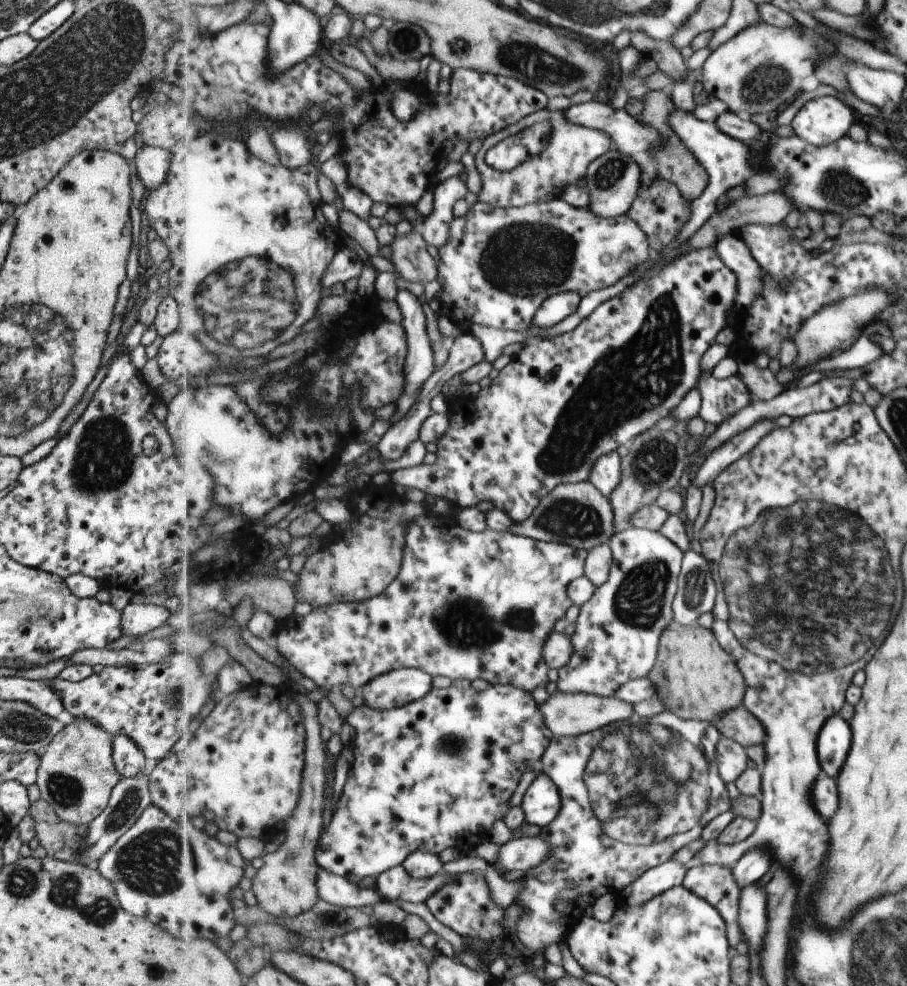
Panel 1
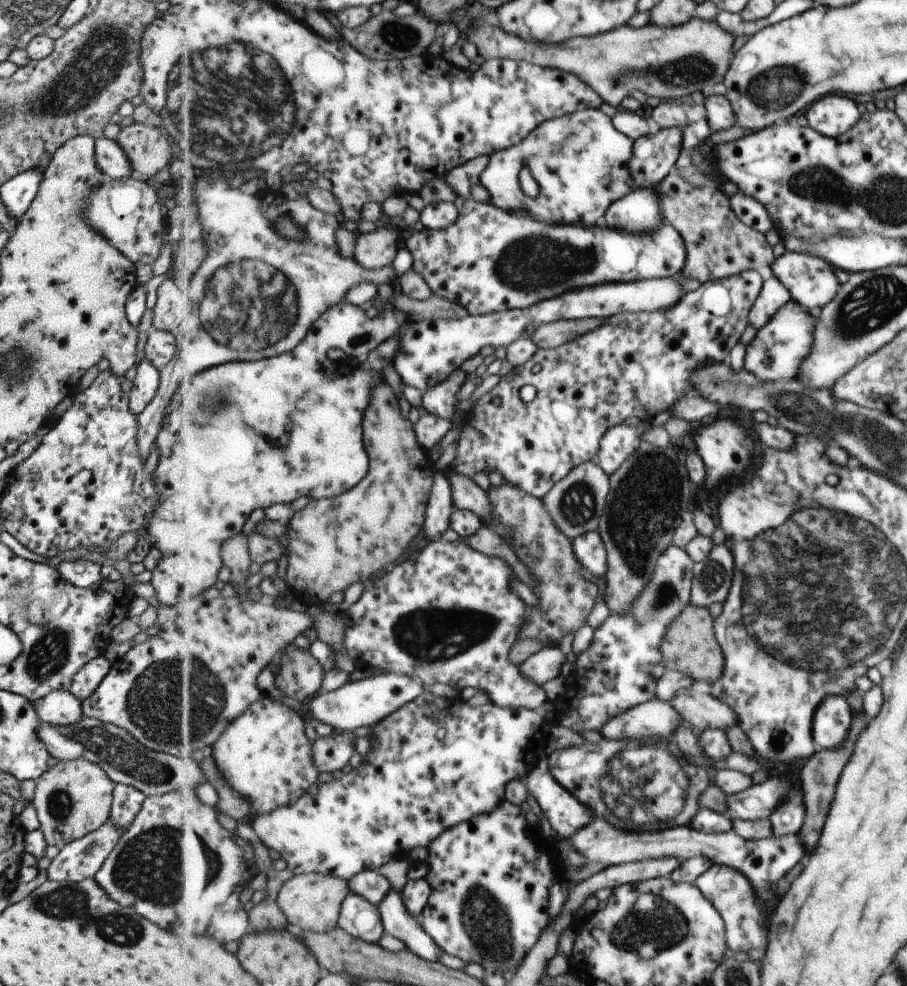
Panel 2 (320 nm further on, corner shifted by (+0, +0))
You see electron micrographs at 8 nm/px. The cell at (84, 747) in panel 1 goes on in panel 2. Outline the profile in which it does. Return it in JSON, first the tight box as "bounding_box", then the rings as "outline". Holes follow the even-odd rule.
{"bounding_box":[30,759,114,848],"outline":[[[75,759],[64,763],[55,761],[54,765],[34,783],[35,789],[30,803],[36,810],[36,817],[40,824],[39,829],[47,845],[59,848],[72,840],[84,837],[87,833],[97,830],[103,823],[107,822],[114,784],[96,764],[85,759]]]}

